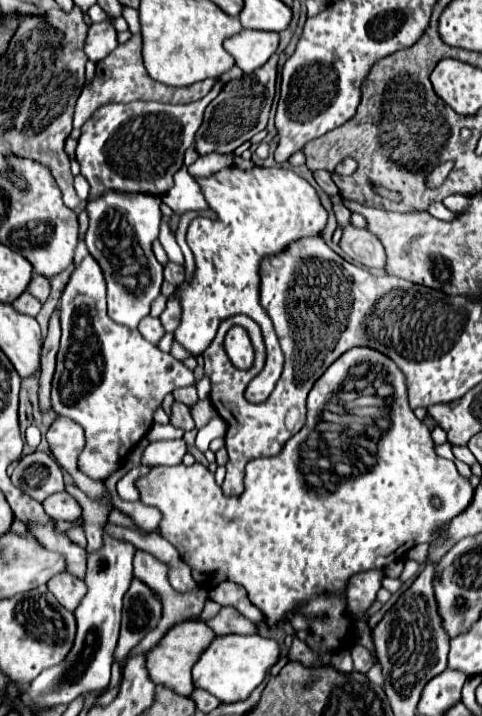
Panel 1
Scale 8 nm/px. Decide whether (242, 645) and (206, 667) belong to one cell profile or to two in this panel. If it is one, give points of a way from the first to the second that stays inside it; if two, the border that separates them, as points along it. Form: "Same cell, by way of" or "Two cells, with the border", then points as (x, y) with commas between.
Same cell, by way of (229, 668)

